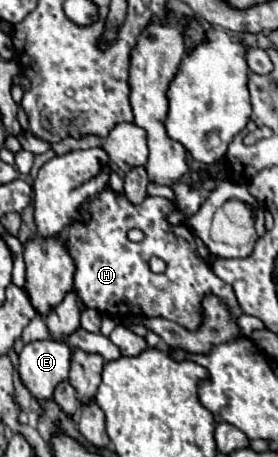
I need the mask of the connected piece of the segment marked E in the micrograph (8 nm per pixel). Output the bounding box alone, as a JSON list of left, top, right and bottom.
[19,339,71,403]

